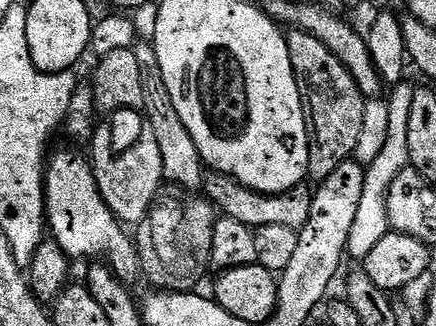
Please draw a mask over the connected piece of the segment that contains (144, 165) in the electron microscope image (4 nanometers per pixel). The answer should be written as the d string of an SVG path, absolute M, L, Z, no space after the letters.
M120 109L111 114L108 121L109 125L98 124L93 134L93 178L118 221L133 227L144 219L155 195L161 190L165 176L163 155L159 155L159 139L155 139L155 131L151 131L144 112Z

